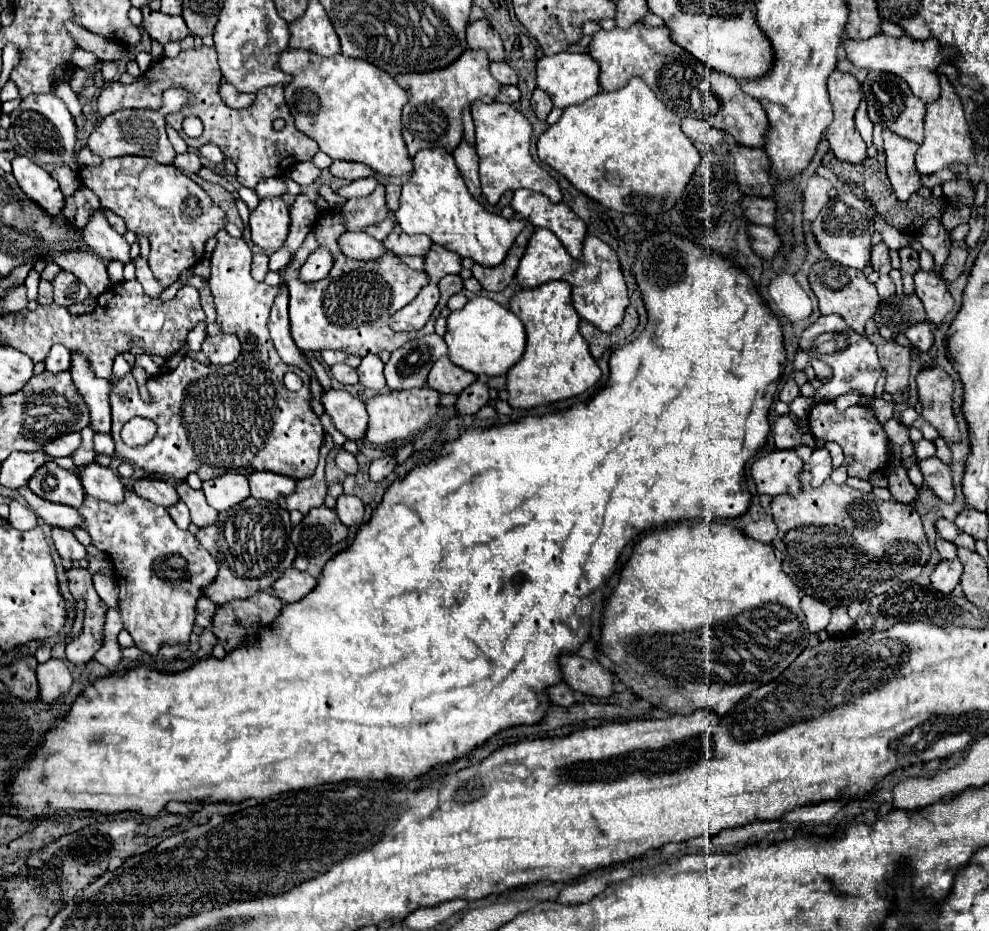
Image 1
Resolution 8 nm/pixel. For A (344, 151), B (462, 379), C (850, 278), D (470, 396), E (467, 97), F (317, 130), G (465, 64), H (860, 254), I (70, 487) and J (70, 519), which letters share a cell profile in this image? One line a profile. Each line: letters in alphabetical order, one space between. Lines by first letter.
A F
B
C
D
E G
H
I
J

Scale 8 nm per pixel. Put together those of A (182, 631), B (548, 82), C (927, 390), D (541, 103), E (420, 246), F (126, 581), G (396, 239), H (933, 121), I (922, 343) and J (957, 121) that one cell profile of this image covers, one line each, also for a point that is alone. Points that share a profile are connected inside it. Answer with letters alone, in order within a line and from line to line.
A F
B
C
D
E G
H J
I

